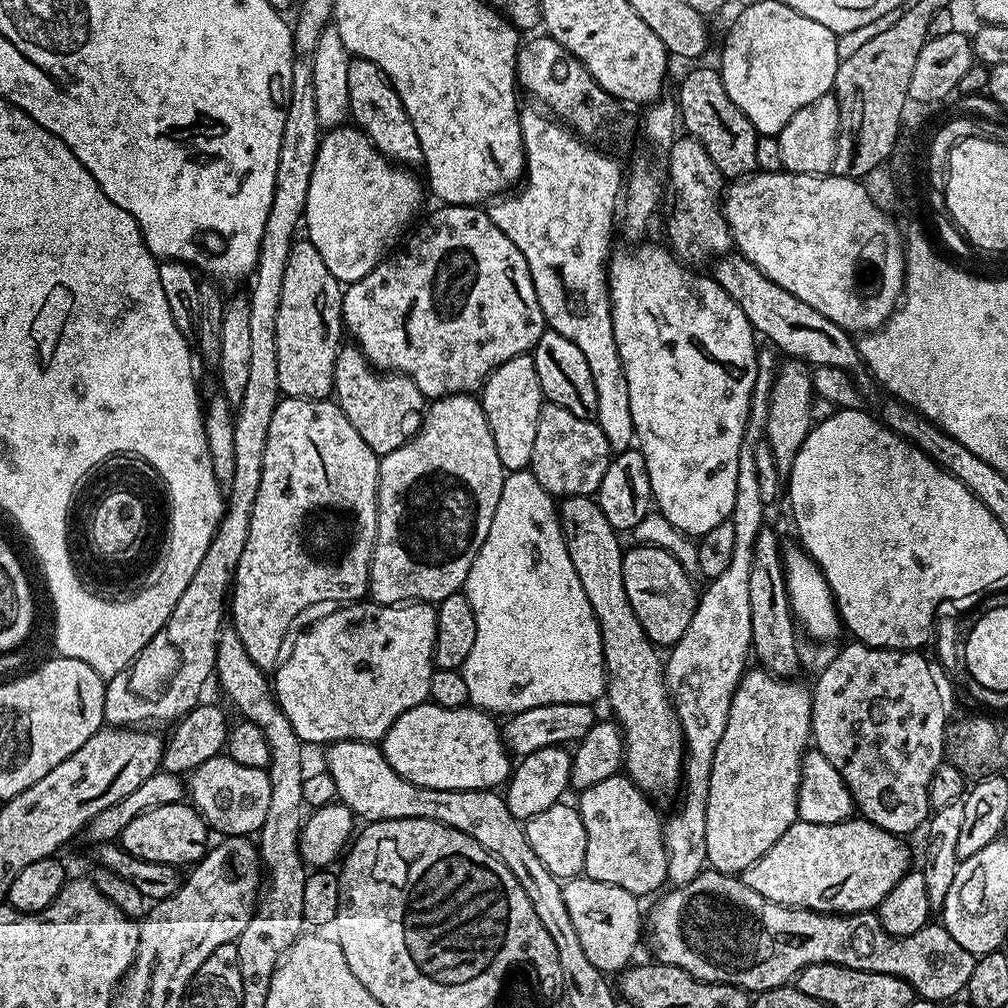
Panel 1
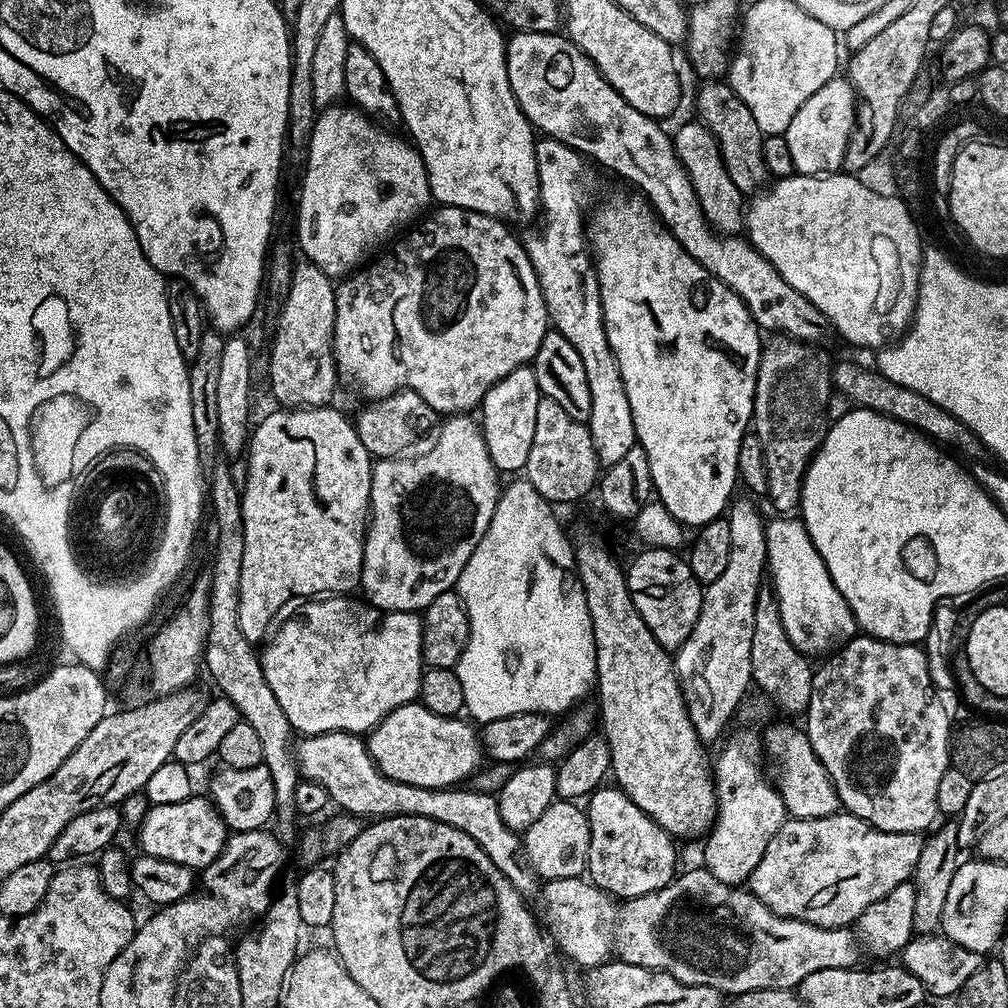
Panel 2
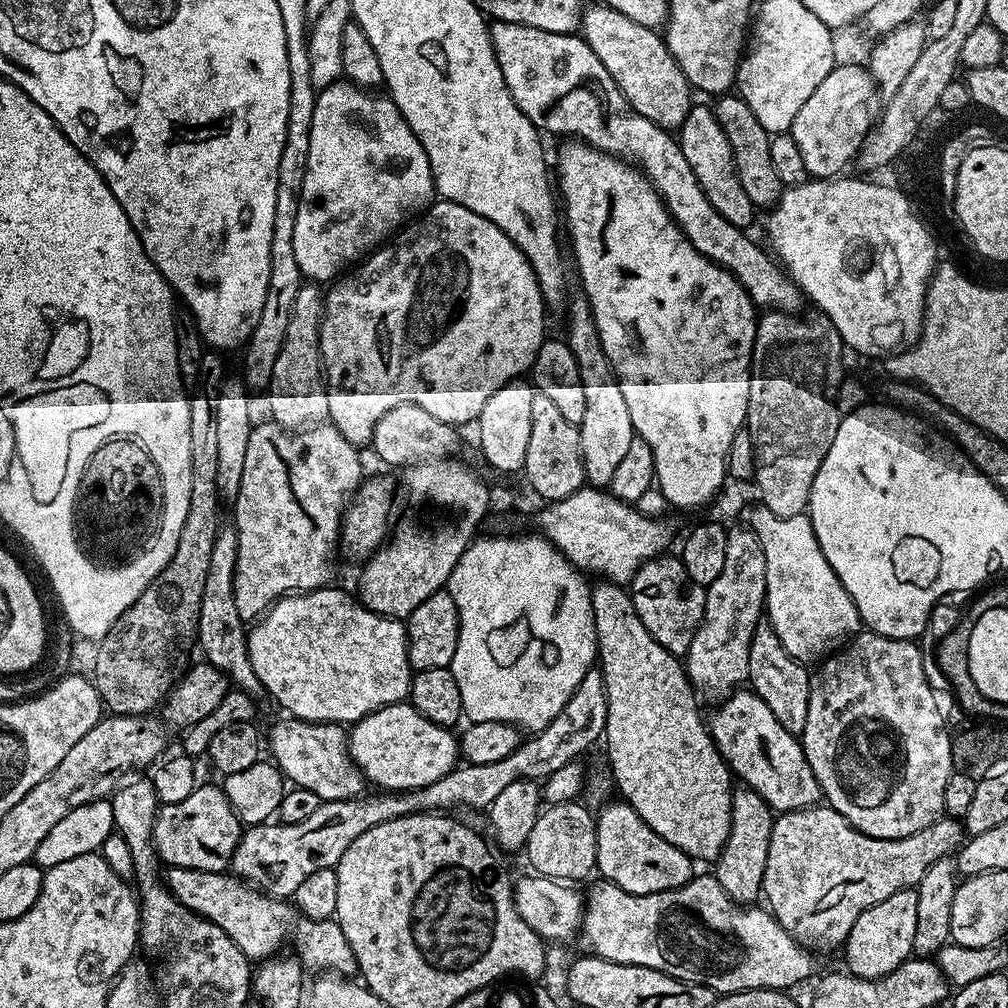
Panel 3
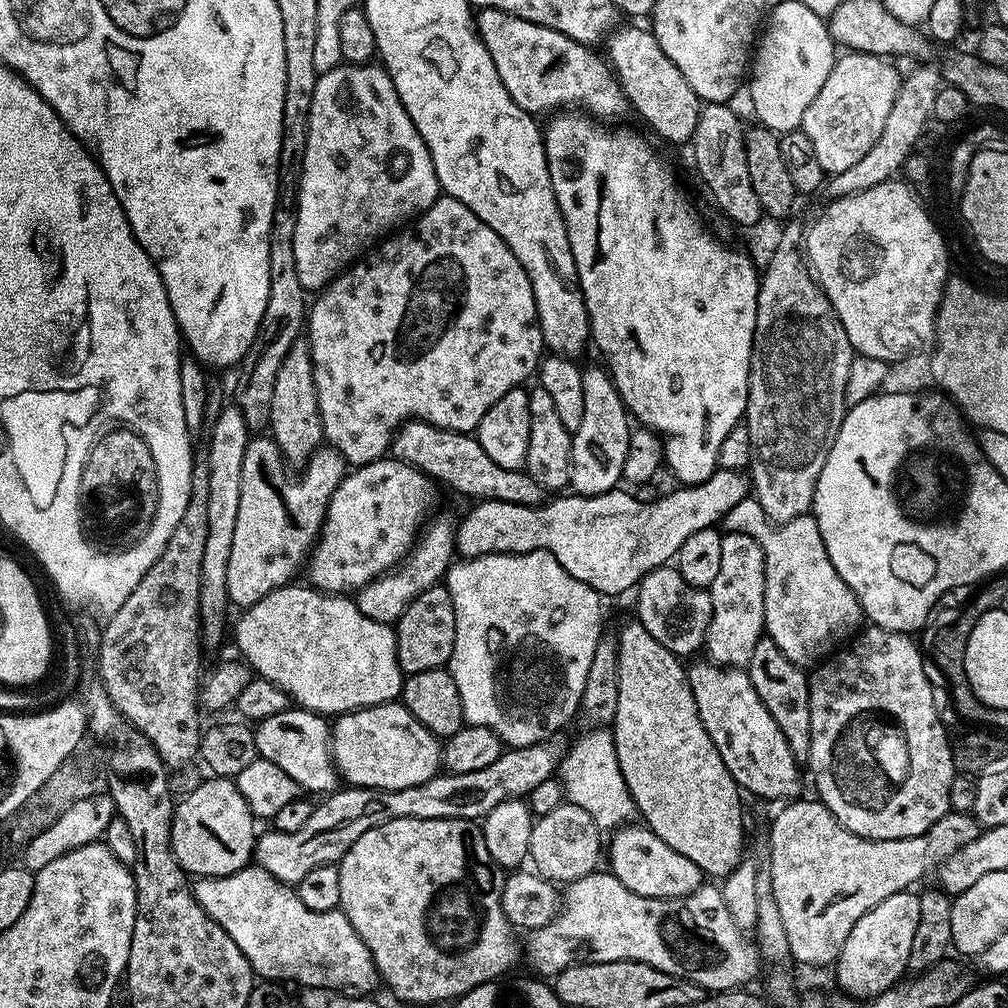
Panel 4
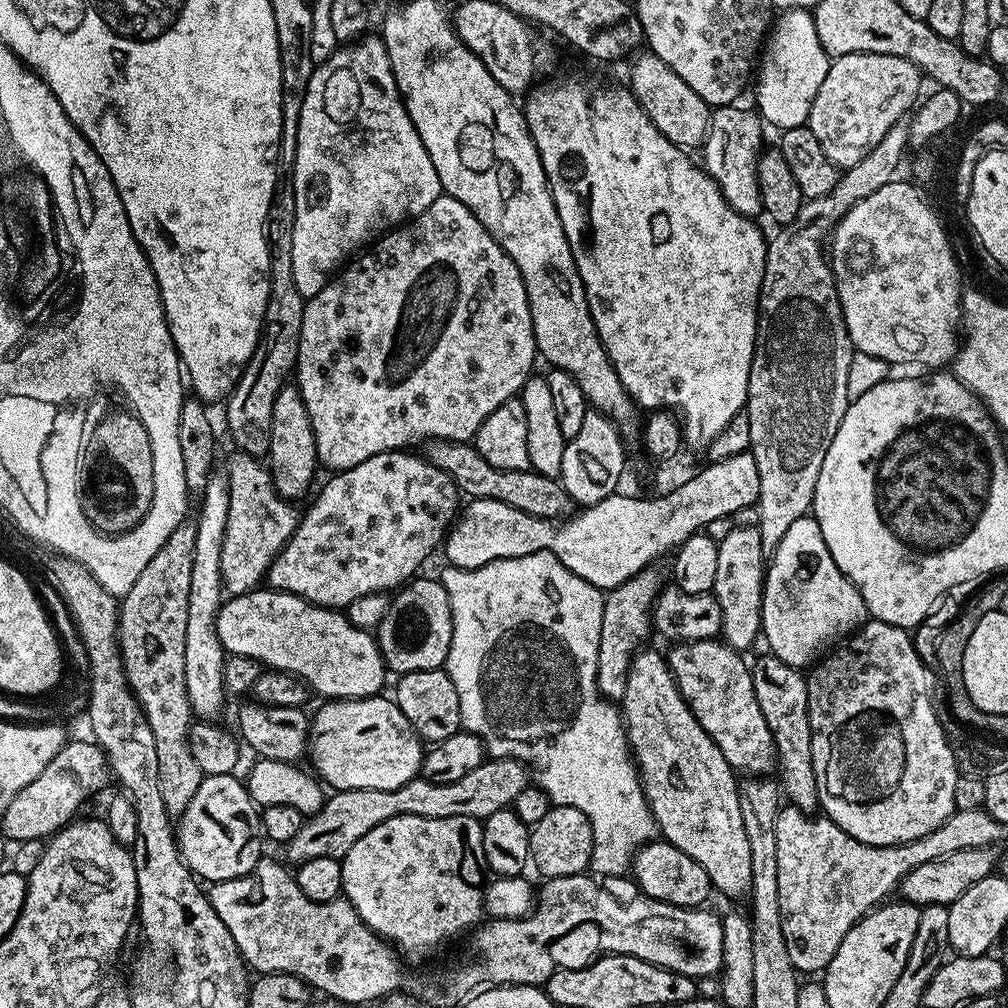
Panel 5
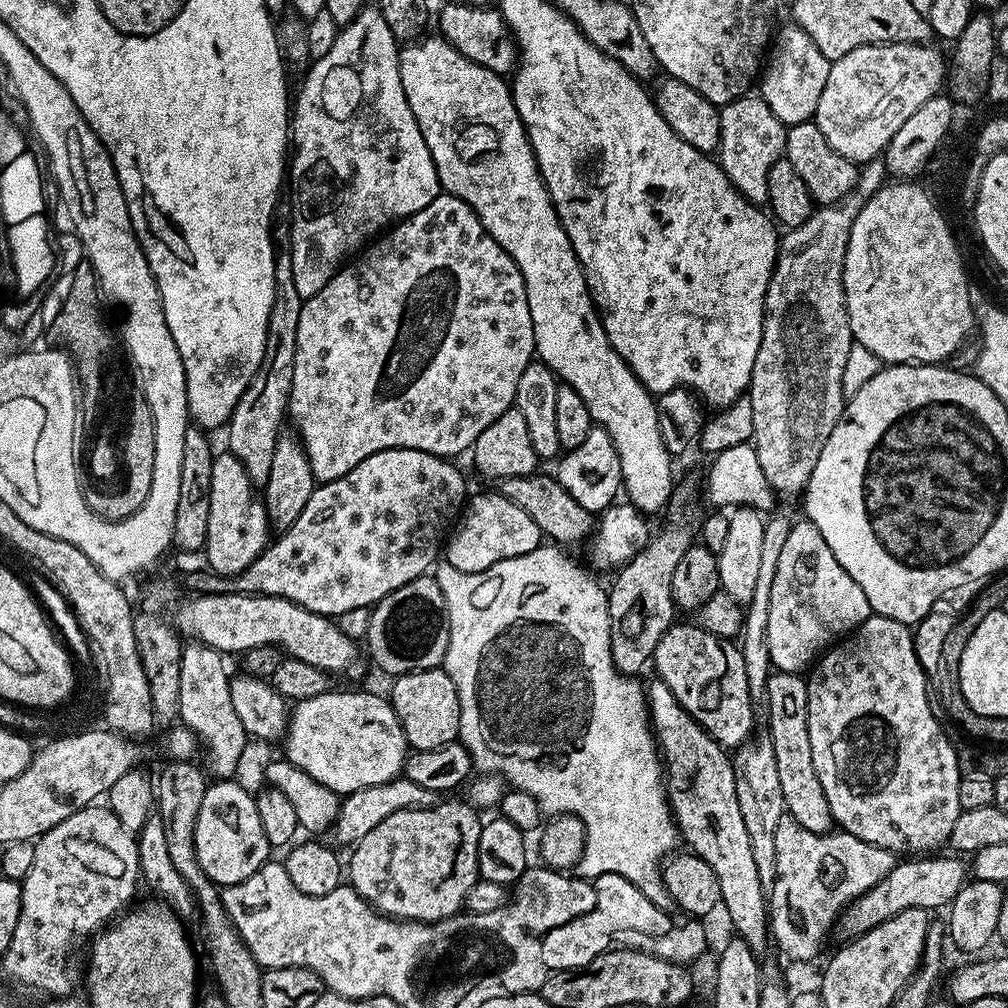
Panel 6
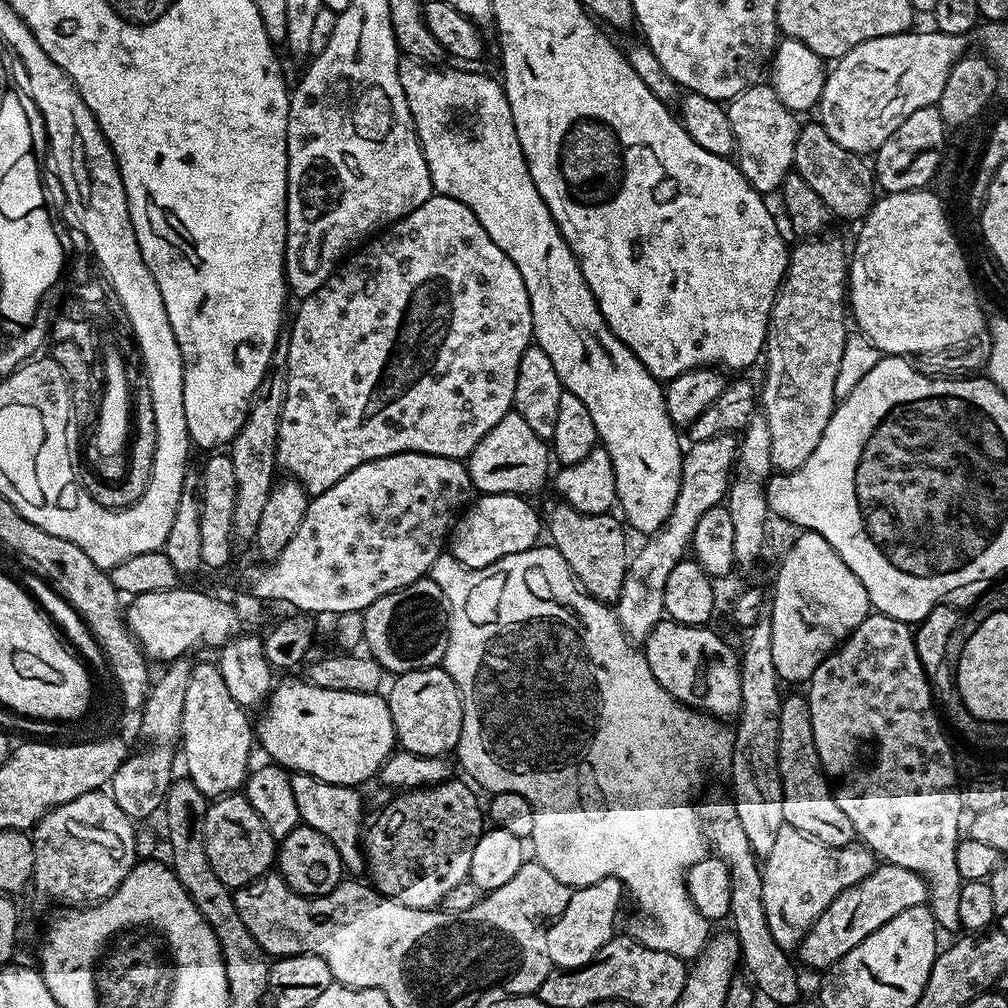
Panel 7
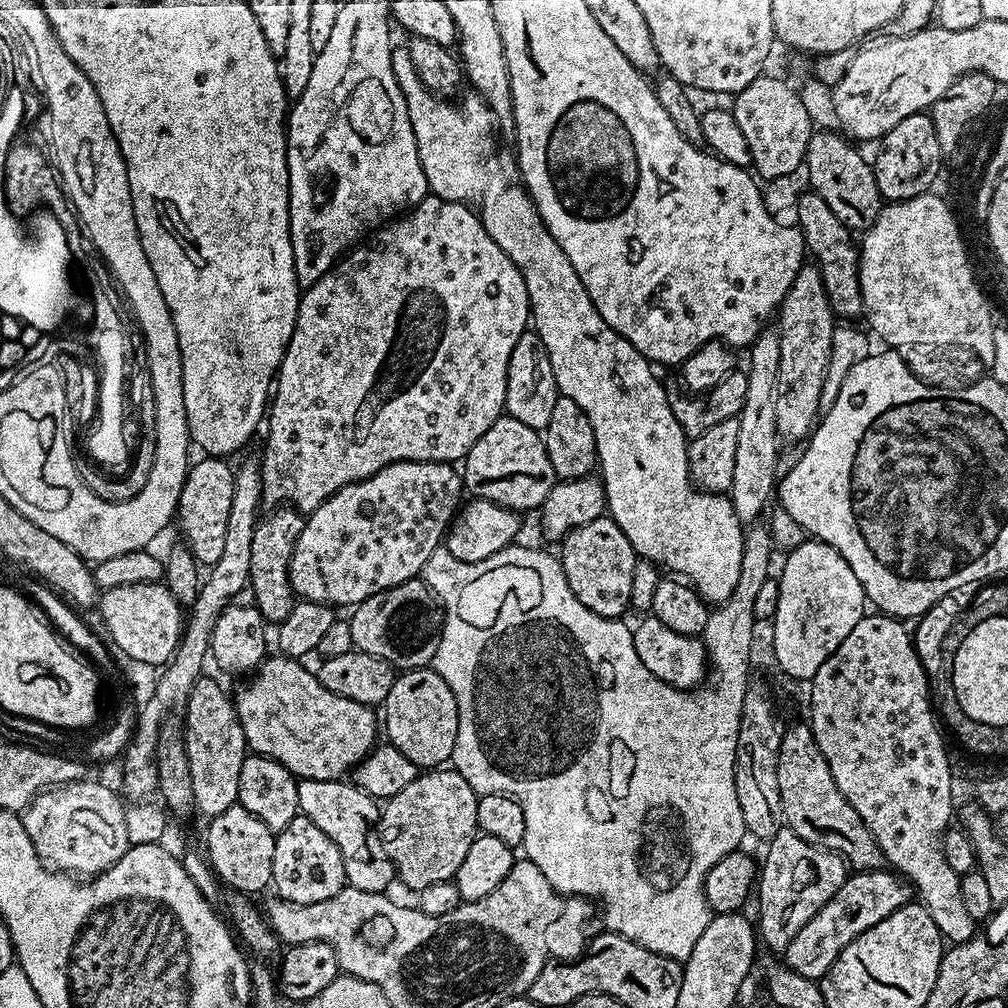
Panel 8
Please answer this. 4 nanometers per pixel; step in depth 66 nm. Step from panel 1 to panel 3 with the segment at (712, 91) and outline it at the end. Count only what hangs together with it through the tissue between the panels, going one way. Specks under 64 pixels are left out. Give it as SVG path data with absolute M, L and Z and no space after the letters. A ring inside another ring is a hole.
M724 94L717 100L720 101L714 104L714 111L732 147L736 173L742 182L742 190L746 190L746 198L750 198L750 202L757 209L771 209L779 202L780 195L784 193L786 187L774 170L774 162L770 162L772 136L764 129L762 122L754 118L754 110L746 106L746 102L739 94Z

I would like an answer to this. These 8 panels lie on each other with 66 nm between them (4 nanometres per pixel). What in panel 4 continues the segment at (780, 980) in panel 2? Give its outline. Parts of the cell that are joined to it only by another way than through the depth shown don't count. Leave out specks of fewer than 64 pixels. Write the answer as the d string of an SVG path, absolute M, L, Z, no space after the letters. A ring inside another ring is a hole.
M597 870L578 878L563 889L558 900L558 911L555 918L546 926L531 929L527 933L528 941L523 941L522 952L528 955L528 964L535 975L540 978L555 978L571 964L590 964L618 962L619 960L637 960L639 964L654 966L671 976L689 980L709 993L730 992L759 977L762 972L762 961L756 945L746 937L745 929L734 926L730 910L722 898L719 887L701 886L694 894L667 900L666 898L646 898L631 892L618 882L611 870ZM604 871L604 872L603 872ZM584 944L592 948L584 956ZM761 968L761 972L760 972ZM760 972L760 973L759 973Z

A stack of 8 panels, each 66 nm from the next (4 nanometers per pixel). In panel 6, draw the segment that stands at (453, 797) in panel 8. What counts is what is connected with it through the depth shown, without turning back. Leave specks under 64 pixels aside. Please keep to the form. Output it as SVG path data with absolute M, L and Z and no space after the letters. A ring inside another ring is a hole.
M456 798L441 799L430 808L398 810L394 814L390 814L390 818L384 819L383 822L378 822L378 826L374 826L374 830L370 830L370 834L366 834L366 838L362 838L351 849L352 861L349 864L347 861L346 864L347 883L363 900L367 900L376 911L382 912L385 916L391 916L397 920L433 924L436 920L445 920L446 918L457 915L464 908L466 894L470 894L470 886L476 884L480 874L478 870L478 838L480 837L482 819L480 820L481 813L473 808L471 804L465 802L463 799L460 799L461 801L452 799Z

